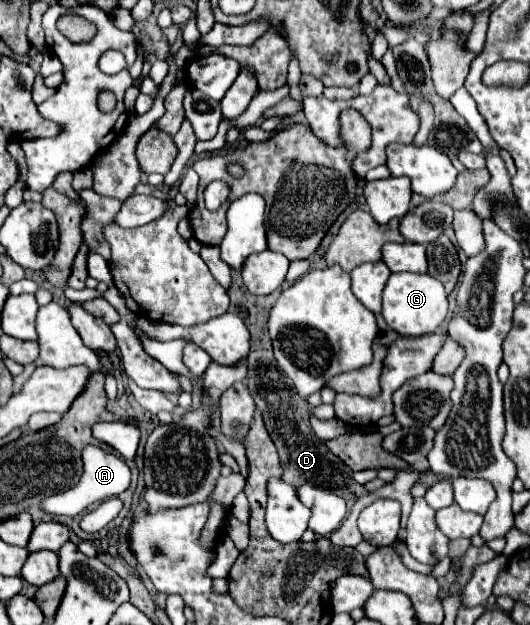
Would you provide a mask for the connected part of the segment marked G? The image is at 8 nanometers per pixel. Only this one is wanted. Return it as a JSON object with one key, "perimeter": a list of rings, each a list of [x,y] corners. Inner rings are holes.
{"perimeter":[[[392,273],[386,289],[384,289],[384,301],[382,301],[382,315],[394,331],[398,331],[404,337],[418,337],[432,333],[448,313],[448,299],[444,285],[430,277],[428,273]]]}

